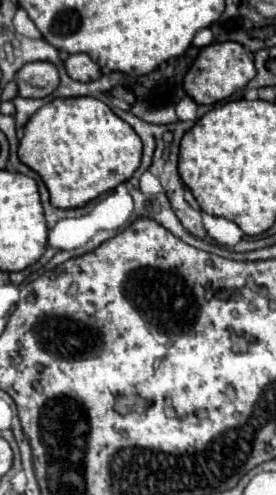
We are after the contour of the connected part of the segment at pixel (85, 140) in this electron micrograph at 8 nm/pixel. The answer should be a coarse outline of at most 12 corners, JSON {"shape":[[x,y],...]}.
{"shape":[[55,98],[17,154],[53,206],[133,176],[141,140],[97,98]]}

